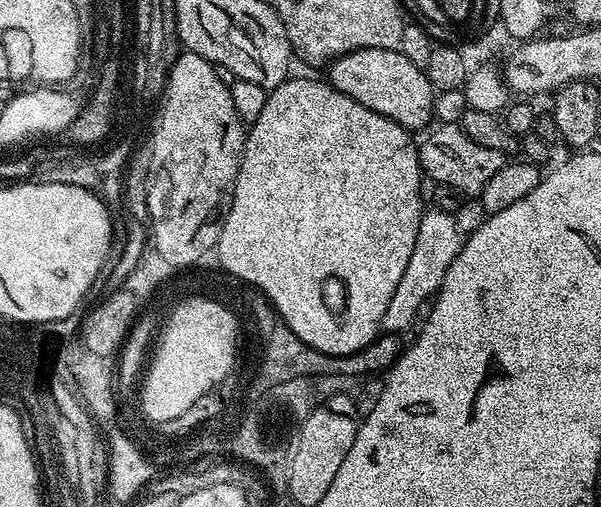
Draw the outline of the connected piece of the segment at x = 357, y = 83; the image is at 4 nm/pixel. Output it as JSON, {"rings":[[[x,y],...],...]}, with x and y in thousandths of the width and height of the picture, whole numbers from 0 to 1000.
{"rings":[[[591,97],[552,118],[544,138],[546,164],[564,176],[564,183],[671,247],[682,262],[694,262],[699,250],[712,252],[714,235],[722,233],[724,174],[715,168],[705,138],[684,128],[664,97]]]}

